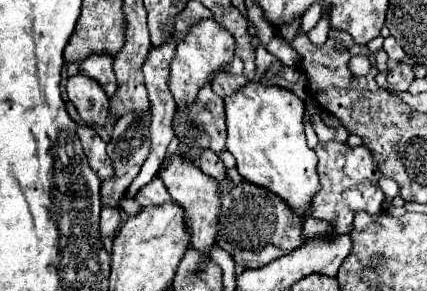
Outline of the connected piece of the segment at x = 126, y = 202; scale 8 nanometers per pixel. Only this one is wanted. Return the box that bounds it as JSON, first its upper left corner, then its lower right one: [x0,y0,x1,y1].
[120,192,140,216]

